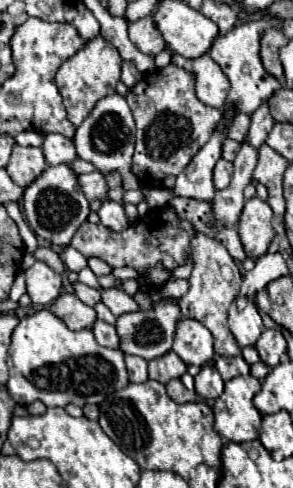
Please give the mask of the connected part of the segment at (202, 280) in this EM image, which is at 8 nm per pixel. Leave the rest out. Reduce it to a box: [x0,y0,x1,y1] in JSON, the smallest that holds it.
[180,231,242,357]

